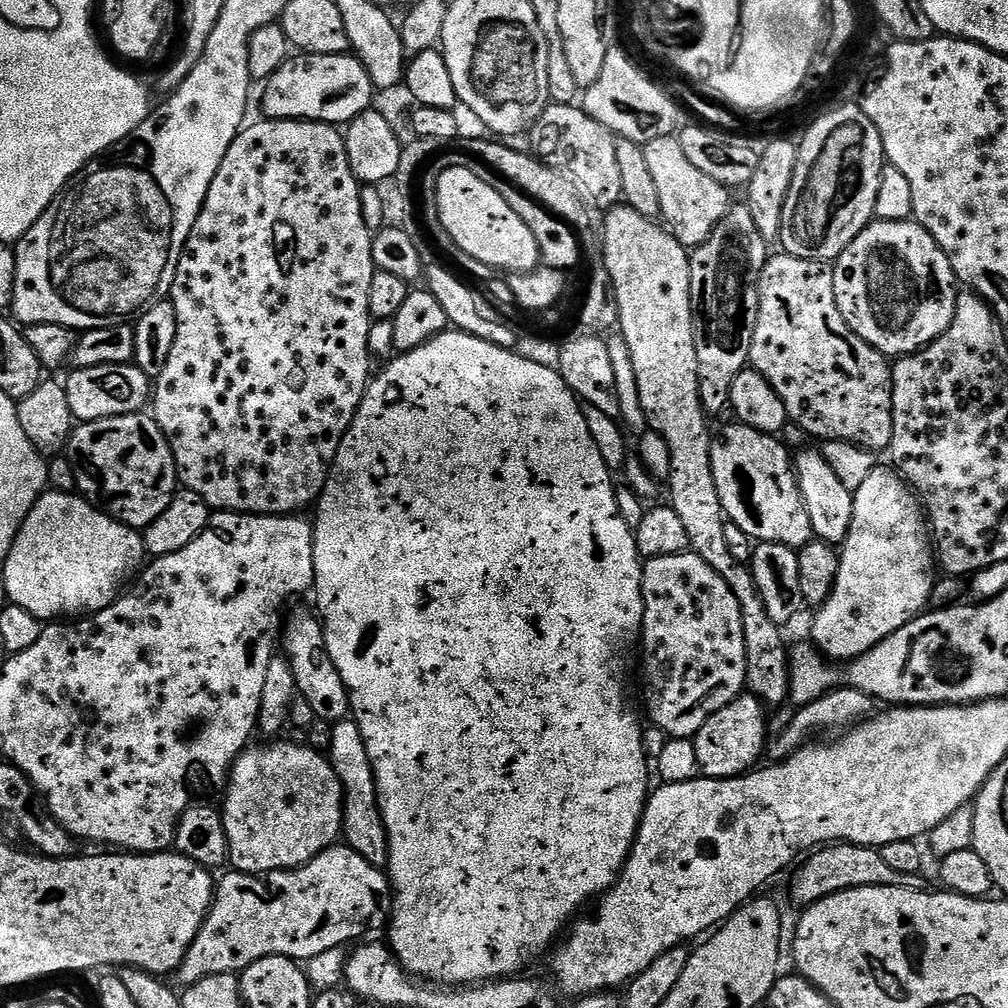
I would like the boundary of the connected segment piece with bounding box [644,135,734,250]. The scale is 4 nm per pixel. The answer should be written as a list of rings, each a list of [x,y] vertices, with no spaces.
[[[675,135],[654,138],[644,145],[644,153],[658,189],[658,198],[662,201],[660,213],[663,223],[671,229],[679,244],[695,250],[698,245],[705,244],[716,227],[728,217],[734,204],[733,193],[723,184],[714,182],[710,174],[702,174],[702,170],[698,170],[698,166],[686,158],[686,150],[682,150]]]

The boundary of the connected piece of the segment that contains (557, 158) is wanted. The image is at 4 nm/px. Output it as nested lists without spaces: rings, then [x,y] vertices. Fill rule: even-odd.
[[[549,103],[548,109],[532,125],[531,136],[531,151],[549,168],[563,170],[581,185],[588,184],[593,198],[596,199],[597,209],[600,207],[601,210],[607,210],[621,203],[622,173],[615,149],[617,137],[613,136],[609,128],[590,118],[583,107]]]

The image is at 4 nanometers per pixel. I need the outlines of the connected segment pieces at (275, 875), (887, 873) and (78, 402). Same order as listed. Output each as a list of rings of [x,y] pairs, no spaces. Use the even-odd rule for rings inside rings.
[[[347,846],[327,848],[309,864],[286,872],[270,872],[265,876],[235,870],[229,873],[219,877],[212,909],[179,966],[181,985],[197,984],[208,976],[239,974],[258,962],[258,958],[267,956],[288,956],[291,960],[306,962],[318,954],[326,954],[326,950],[344,948],[351,940],[363,941],[367,932],[387,929],[390,924],[394,897],[385,869],[375,868],[362,854]]]
[[[837,842],[821,847],[813,851],[795,872],[796,877],[792,880],[792,900],[800,904],[799,906],[816,904],[830,894],[838,894],[851,888],[912,888],[916,892],[925,891],[926,888],[923,875],[898,874],[898,870],[892,869],[886,858],[882,858],[879,850],[861,844]]]
[[[135,363],[107,364],[106,366],[90,366],[69,371],[68,380],[63,381],[66,398],[70,398],[70,410],[77,421],[97,420],[98,418],[114,418],[140,412],[149,403],[154,388],[150,377]]]

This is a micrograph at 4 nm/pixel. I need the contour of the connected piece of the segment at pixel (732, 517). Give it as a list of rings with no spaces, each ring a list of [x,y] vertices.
[[[731,422],[721,432],[715,433],[710,454],[710,466],[714,470],[714,486],[718,486],[718,498],[722,498],[724,514],[731,523],[742,526],[746,534],[762,544],[781,544],[787,548],[802,549],[814,540],[810,526],[810,514],[802,502],[800,484],[796,481],[793,457],[788,457],[789,445],[771,432],[759,432],[739,422]]]

